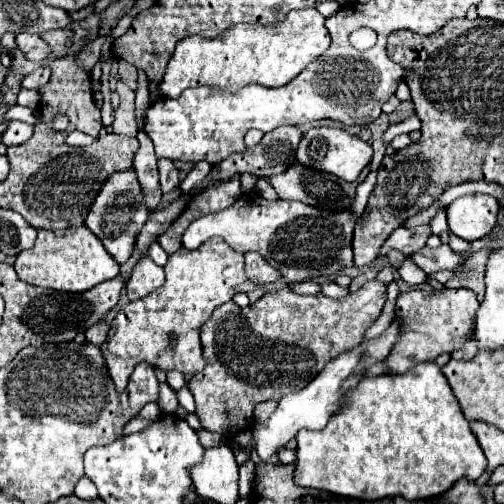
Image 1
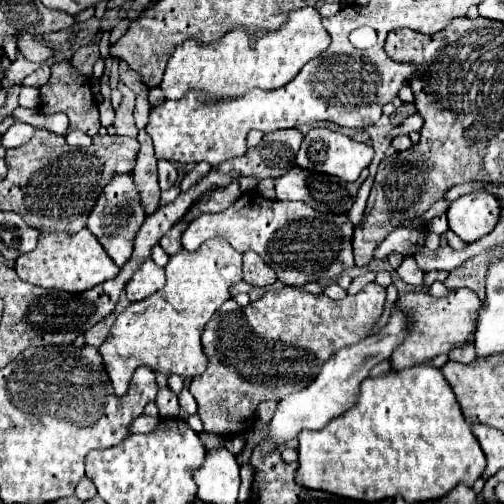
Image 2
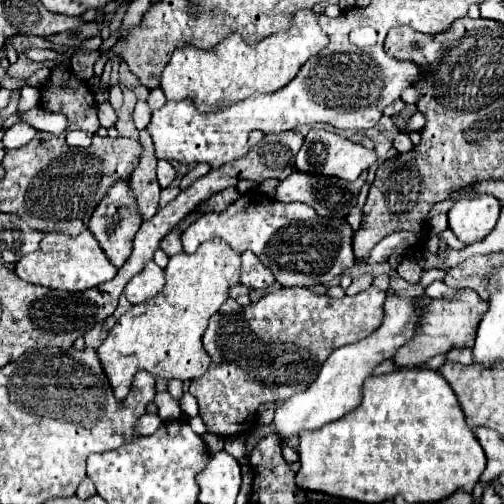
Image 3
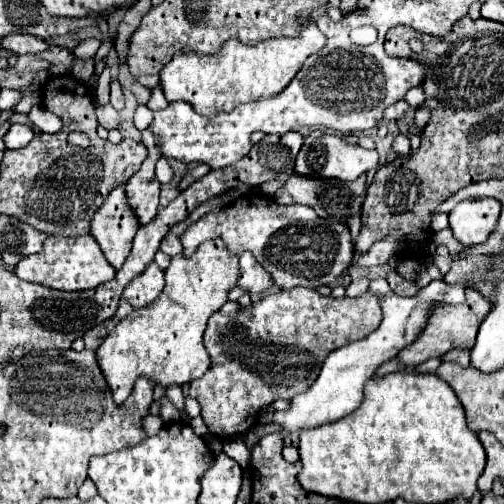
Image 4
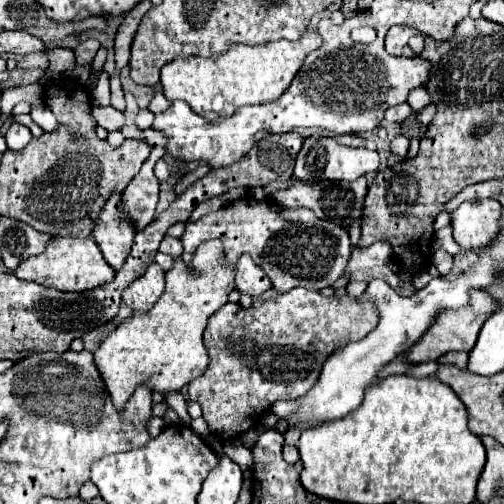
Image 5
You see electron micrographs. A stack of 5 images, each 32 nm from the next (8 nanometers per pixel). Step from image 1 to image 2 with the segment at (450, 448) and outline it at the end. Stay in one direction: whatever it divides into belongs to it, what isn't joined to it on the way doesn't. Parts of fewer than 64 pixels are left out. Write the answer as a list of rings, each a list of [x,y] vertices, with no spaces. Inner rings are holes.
[[[428,362],[402,372],[366,378],[350,410],[330,420],[322,430],[304,430],[298,434],[296,484],[364,502],[378,502],[398,494],[404,496],[406,502],[442,498],[460,482],[472,486],[482,476],[484,468],[486,456],[476,436],[470,432],[470,424],[464,420],[450,384],[444,380],[442,372]]]

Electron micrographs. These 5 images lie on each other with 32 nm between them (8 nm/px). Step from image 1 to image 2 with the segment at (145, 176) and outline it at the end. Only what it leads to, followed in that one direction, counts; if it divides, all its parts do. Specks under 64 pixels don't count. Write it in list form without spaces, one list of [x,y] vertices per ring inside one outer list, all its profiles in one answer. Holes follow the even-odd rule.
[[[140,130],[138,142],[140,142],[140,156],[136,156],[134,180],[136,180],[136,186],[140,190],[146,214],[152,214],[160,206],[156,156],[154,156],[154,148],[152,148],[152,138],[146,134],[146,130]]]

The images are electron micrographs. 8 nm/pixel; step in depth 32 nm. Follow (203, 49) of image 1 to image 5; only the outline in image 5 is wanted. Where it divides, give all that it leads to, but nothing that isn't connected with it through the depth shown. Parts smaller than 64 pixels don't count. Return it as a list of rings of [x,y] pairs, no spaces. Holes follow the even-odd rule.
[[[316,28],[306,30],[300,40],[274,40],[258,46],[230,44],[228,50],[214,58],[188,56],[176,58],[162,68],[160,84],[164,96],[174,100],[184,100],[194,108],[196,114],[216,120],[220,116],[230,116],[238,110],[238,106],[246,104],[262,104],[280,98],[280,94],[290,86],[296,72],[302,68],[304,58],[320,48],[322,40]]]

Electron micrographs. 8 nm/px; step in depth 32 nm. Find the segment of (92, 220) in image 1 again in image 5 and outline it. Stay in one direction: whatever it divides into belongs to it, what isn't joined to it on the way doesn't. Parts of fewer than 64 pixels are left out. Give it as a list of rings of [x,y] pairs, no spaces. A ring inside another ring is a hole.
[[[114,192],[104,204],[92,230],[96,244],[114,270],[120,270],[124,260],[128,258],[134,234],[136,226],[132,224],[132,220],[124,218],[122,212],[122,192]]]

